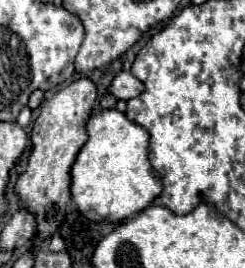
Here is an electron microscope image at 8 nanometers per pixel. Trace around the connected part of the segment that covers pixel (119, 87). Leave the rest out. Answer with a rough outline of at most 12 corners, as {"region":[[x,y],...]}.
{"region":[[119,72],[109,92],[119,100],[135,98],[143,84],[131,72]]}

